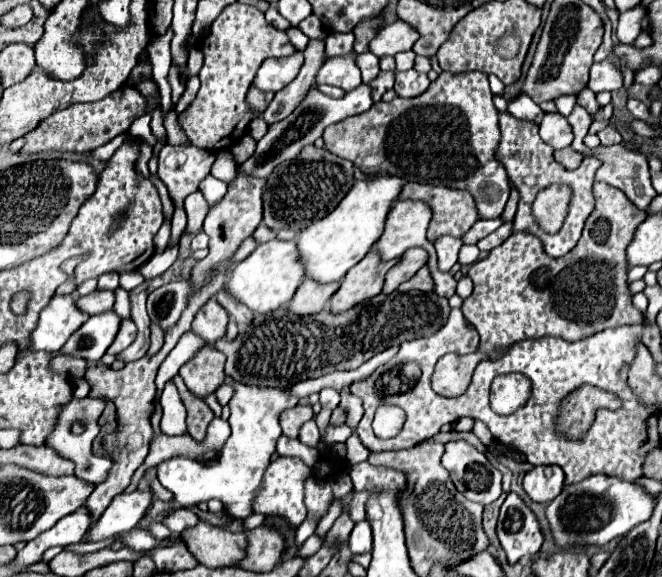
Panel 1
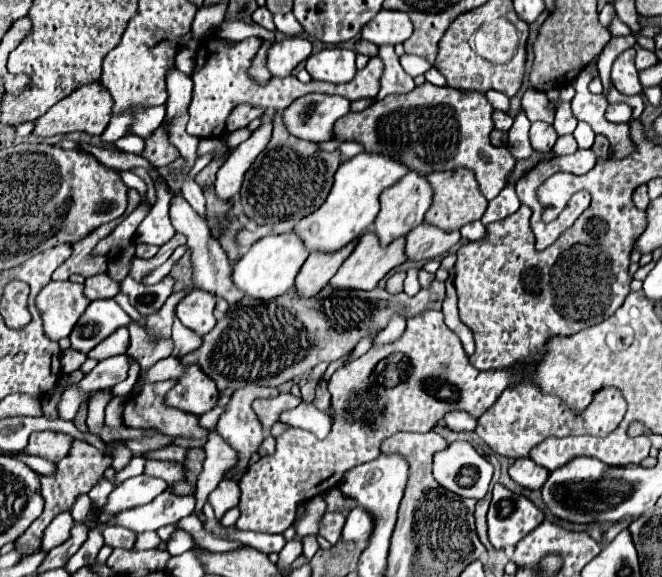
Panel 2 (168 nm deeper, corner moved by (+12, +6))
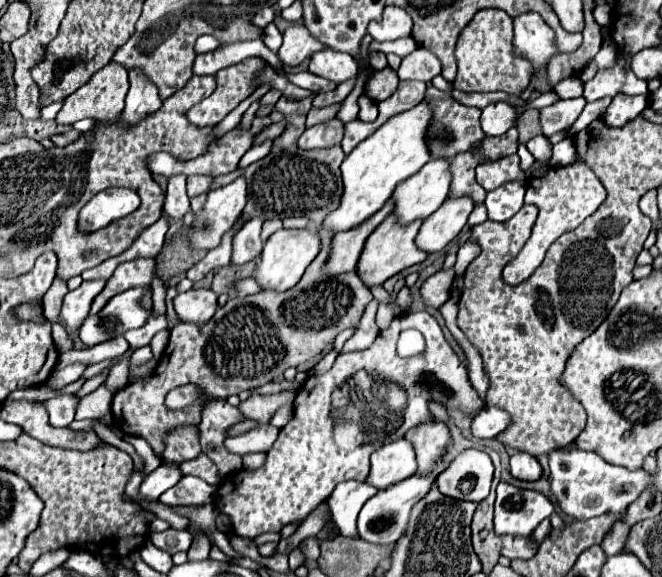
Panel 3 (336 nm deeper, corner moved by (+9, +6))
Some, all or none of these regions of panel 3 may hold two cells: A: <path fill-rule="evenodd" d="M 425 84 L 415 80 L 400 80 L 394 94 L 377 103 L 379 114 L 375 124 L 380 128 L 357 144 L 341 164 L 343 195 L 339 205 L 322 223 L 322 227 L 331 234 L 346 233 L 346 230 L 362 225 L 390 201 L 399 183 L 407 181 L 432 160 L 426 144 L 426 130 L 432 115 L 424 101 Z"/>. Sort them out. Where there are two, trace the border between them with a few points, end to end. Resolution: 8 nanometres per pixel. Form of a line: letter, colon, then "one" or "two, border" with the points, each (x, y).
A: two, border (423, 101), (389, 117), (380, 126)

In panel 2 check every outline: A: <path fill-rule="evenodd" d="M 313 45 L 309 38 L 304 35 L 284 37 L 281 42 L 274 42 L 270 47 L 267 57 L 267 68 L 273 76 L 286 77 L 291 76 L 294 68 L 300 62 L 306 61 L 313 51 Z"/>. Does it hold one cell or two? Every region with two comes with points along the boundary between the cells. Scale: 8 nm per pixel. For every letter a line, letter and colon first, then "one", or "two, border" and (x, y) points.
A: one

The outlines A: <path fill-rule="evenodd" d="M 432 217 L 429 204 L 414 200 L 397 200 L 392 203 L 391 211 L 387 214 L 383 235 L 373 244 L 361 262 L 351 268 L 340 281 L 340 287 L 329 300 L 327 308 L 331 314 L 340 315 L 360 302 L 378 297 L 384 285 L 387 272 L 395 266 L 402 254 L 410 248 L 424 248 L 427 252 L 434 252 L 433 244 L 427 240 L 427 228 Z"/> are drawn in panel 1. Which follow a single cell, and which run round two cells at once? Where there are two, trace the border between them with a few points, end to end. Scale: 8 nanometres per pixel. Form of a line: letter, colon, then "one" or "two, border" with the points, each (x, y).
A: two, border (373, 248), (382, 260), (397, 259)

